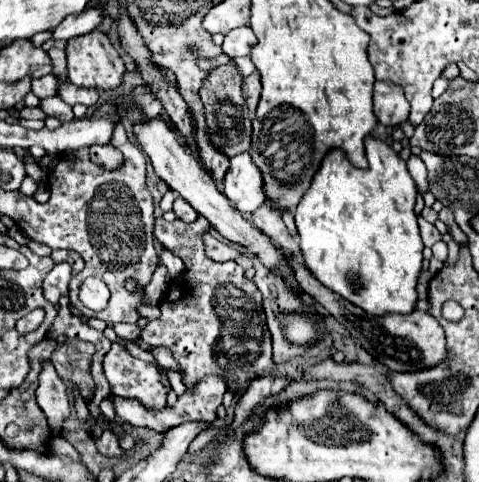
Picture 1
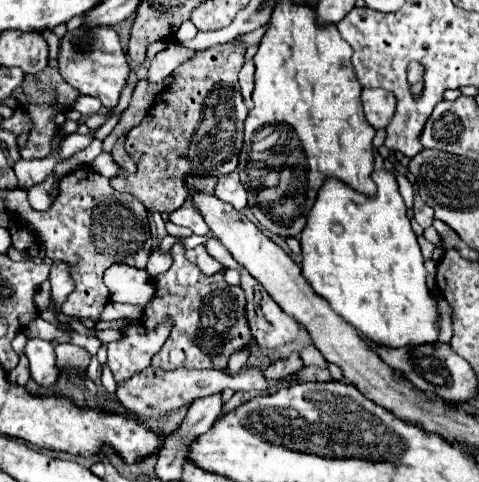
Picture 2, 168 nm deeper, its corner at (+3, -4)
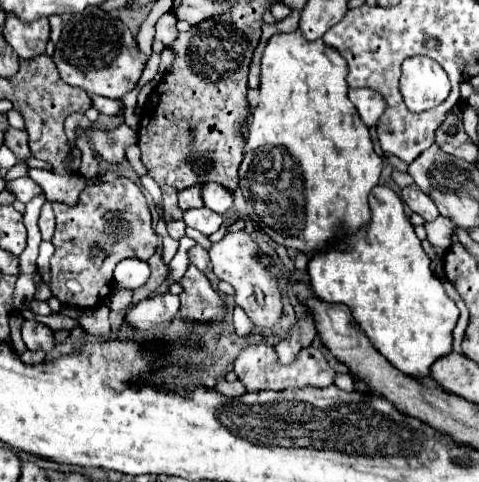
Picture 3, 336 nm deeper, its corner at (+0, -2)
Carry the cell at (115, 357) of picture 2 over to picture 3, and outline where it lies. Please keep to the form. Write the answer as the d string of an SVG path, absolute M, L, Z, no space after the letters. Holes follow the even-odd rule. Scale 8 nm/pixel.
M166 292L162 296L146 298L138 302L134 308L130 308L130 312L126 314L126 320L136 328L144 330L146 334L160 334L168 330L178 308L180 308L178 296Z

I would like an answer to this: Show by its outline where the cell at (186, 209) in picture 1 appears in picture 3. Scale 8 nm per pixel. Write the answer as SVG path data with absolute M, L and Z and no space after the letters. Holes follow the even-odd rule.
M208 208L188 210L188 212L184 212L184 220L186 220L186 226L196 228L196 230L200 230L206 236L214 234L222 226L222 222L224 222L224 218L220 214L208 210Z

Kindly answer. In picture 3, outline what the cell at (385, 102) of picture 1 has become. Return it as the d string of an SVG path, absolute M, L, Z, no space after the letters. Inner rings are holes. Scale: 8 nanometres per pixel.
M350 88L350 90L348 90L348 98L350 98L350 102L356 106L360 120L362 120L368 128L372 128L372 126L378 122L380 114L384 112L382 96L376 94L374 90L368 90L368 88L358 88L358 90L354 90L354 88Z

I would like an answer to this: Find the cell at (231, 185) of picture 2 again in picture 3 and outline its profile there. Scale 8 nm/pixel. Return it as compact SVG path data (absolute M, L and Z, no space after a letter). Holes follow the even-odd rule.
M206 182L202 184L202 202L206 208L218 214L226 214L234 206L234 196L228 190L224 190L224 186L216 182Z

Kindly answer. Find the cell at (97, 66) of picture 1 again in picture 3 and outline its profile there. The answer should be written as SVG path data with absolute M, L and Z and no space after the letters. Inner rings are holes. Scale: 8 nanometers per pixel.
M86 8L64 24L52 58L64 82L82 88L88 94L106 98L122 98L126 92L134 90L148 62L148 58L138 50L130 28L118 16L100 8Z

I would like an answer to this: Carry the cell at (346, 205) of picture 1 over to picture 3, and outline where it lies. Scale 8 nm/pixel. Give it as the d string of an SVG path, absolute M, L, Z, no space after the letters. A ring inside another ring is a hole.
M376 186L374 192L372 192L372 220L370 220L370 224L366 224L362 230L358 230L358 234L354 234L354 236L348 238L348 250L340 252L340 250L328 248L326 254L316 254L316 256L310 260L310 264L308 264L308 274L310 274L310 284L312 284L312 290L314 290L316 298L322 300L322 302L328 302L328 304L344 304L344 306L348 306L352 318L354 318L356 324L362 328L362 332L368 336L368 340L372 342L372 346L374 346L384 358L388 358L388 360L392 362L392 366L398 368L400 372L404 372L404 374L408 374L408 376L412 376L412 378L416 378L416 380L426 378L426 376L430 376L430 366L432 366L438 358L444 358L444 356L448 356L448 354L452 352L452 332L454 332L454 326L456 326L456 322L458 322L460 312L458 312L454 300L446 294L446 290L444 290L442 282L438 280L438 276L430 270L430 258L426 256L426 252L424 252L424 248L422 248L418 236L414 234L414 226L408 222L408 218L406 218L406 214L404 214L404 204L402 204L400 196L398 196L394 190L390 190L390 188L386 188L386 186Z

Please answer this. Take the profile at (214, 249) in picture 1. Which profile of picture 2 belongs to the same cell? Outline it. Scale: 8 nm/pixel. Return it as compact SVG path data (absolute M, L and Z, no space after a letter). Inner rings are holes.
M203 244L197 246L197 248L193 248L193 250L187 250L185 256L187 256L189 262L197 264L197 266L201 268L201 272L207 274L207 276L211 276L211 274L215 274L215 272L219 272L219 270L223 268L221 262L213 260L213 256L209 256L209 254L205 252L205 246L203 246Z

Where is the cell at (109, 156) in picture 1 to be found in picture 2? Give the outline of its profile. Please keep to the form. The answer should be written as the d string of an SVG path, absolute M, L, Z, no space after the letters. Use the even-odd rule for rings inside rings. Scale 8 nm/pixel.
M219 44L197 52L195 58L175 68L175 80L155 96L155 104L149 108L147 116L127 134L125 150L135 160L137 172L129 176L125 168L119 168L117 176L111 180L115 190L133 194L145 204L149 212L173 212L185 202L183 180L187 174L195 174L195 164L203 164L199 174L213 176L231 174L237 168L239 152L243 146L243 122L247 118L247 108L237 82L237 74L245 62L243 54L245 50L241 46L231 48L229 44Z

